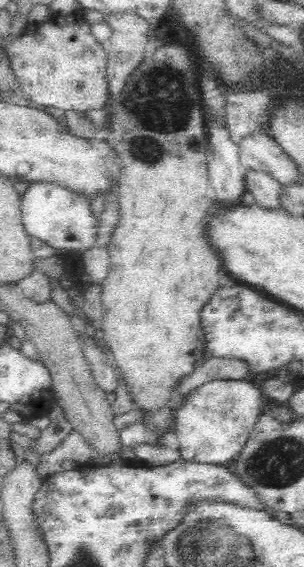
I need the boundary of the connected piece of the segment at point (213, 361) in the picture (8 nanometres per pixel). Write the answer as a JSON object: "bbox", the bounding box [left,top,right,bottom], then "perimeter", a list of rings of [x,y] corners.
{"bbox":[178,356,251,395],"perimeter":[[[208,356],[206,361],[180,384],[178,393],[186,395],[200,383],[216,378],[249,379],[251,376],[251,363],[246,358]]]}

